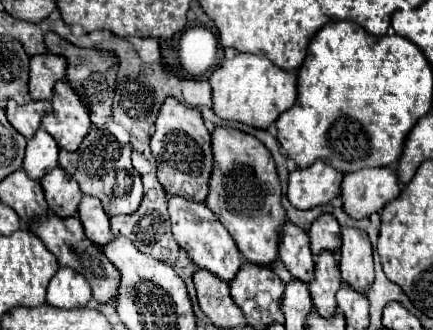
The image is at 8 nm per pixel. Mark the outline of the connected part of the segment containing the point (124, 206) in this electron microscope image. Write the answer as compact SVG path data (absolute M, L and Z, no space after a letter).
M99 128L91 130L75 152L61 150L59 166L79 182L79 188L83 190L83 194L97 196L103 202L103 210L107 212L107 216L131 214L141 204L143 184L141 184L139 172L131 164L131 146L121 144L113 134L105 130L99 130Z

